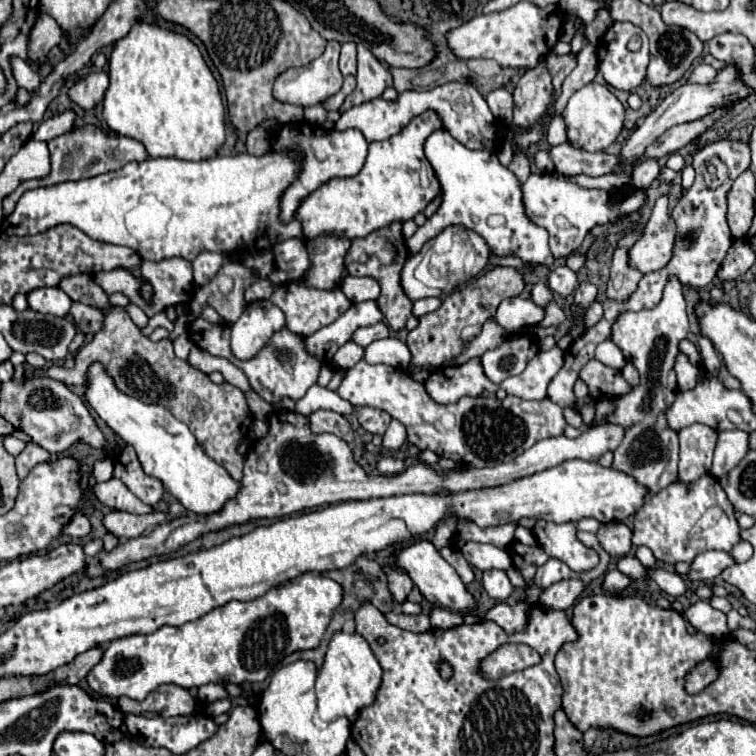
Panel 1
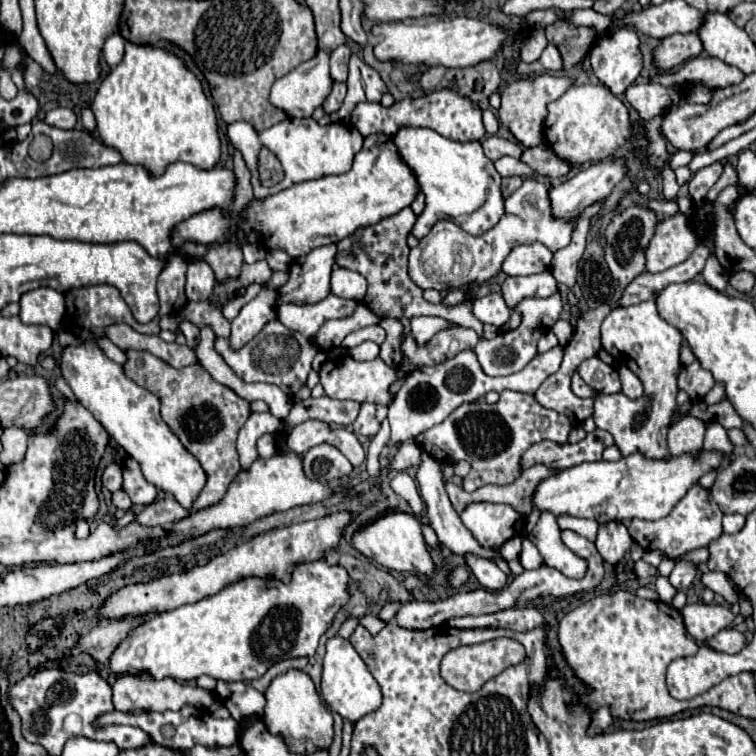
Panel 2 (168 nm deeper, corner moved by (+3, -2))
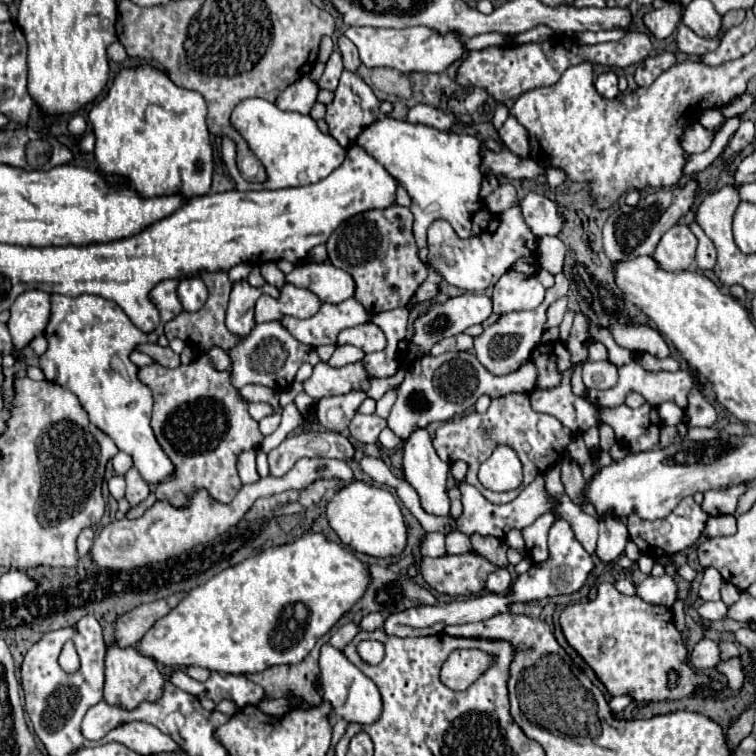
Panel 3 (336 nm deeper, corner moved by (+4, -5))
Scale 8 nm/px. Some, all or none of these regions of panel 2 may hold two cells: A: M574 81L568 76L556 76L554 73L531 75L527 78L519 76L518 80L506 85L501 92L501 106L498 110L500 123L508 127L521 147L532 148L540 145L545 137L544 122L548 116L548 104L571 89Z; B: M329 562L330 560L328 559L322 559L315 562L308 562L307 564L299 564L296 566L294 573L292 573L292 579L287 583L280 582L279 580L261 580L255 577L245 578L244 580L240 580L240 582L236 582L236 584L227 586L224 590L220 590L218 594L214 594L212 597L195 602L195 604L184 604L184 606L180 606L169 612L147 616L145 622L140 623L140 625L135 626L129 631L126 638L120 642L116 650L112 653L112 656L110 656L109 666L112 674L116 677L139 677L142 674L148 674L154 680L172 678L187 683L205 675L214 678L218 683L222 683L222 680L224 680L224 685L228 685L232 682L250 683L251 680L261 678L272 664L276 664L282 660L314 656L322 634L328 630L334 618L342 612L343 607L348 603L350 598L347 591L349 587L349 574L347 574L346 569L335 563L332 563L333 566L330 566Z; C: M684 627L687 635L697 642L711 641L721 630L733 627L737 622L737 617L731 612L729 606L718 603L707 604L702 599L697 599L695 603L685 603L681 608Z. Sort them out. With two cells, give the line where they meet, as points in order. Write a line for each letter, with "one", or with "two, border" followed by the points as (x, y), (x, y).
A: one
B: one
C: one

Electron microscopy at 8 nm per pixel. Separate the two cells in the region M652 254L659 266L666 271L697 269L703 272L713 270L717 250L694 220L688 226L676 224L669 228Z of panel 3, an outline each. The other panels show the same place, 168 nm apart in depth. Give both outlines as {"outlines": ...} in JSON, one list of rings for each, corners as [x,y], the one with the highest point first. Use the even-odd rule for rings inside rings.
{"outlines":[[[[694,220],[688,225],[691,232],[697,237],[698,247],[696,250],[695,257],[695,269],[697,271],[703,272],[708,269],[714,268],[716,265],[716,255],[717,250],[715,250],[715,245],[711,242],[711,239],[705,235],[701,226]]],[[[676,224],[663,234],[653,254],[655,261],[666,271],[695,269],[697,237],[687,225]]]]}

